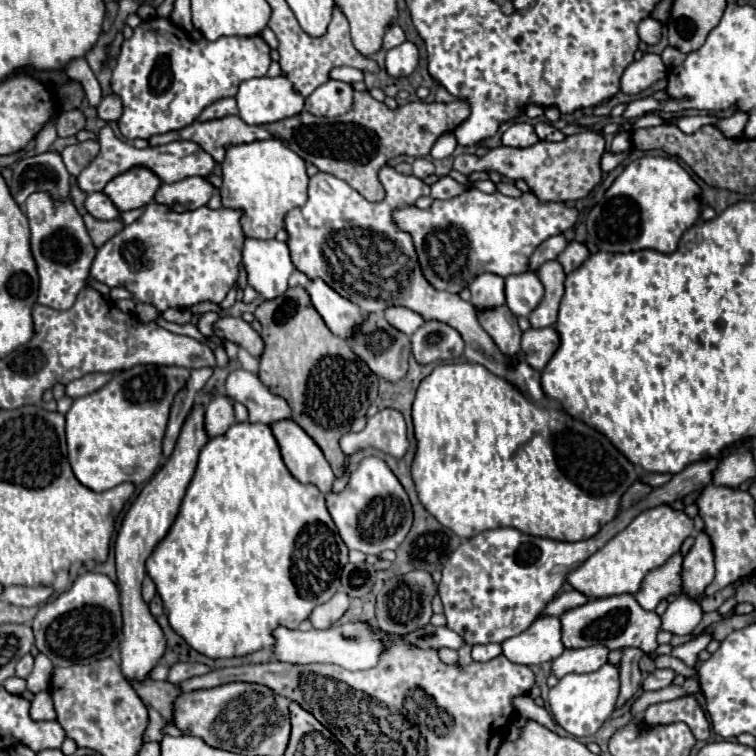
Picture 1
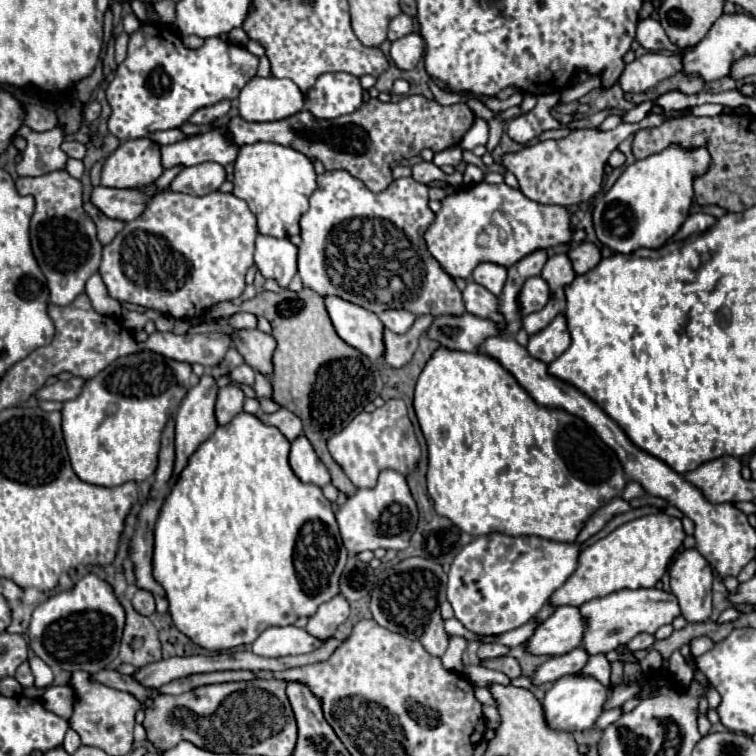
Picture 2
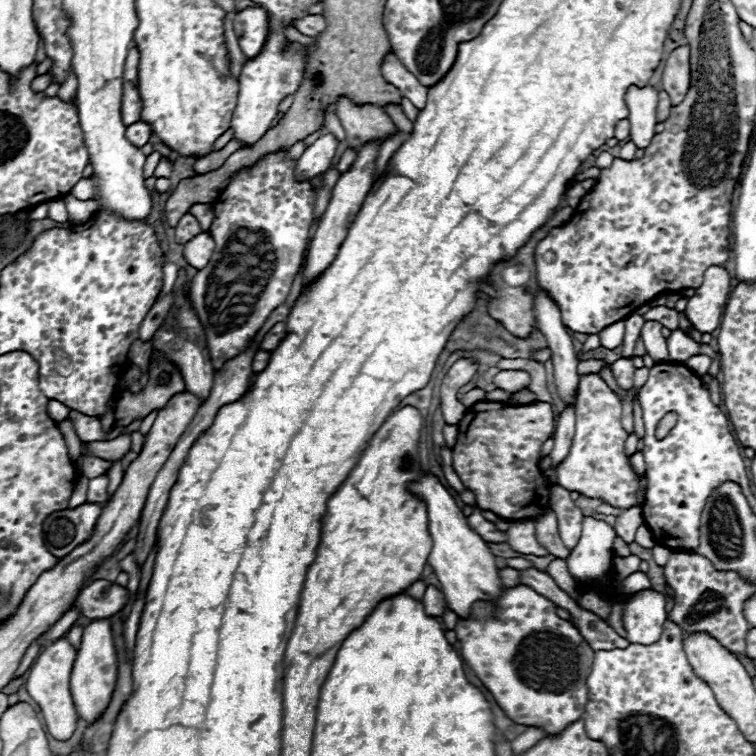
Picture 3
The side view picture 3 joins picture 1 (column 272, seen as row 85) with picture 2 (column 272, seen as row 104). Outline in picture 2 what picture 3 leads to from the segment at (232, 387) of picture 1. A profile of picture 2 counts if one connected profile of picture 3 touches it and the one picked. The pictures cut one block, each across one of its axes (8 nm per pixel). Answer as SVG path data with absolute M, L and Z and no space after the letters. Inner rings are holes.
M280 408L274 414L262 414L260 420L266 422L266 424L276 426L290 442L294 442L298 436L302 436L302 420L296 414L292 414L290 410Z

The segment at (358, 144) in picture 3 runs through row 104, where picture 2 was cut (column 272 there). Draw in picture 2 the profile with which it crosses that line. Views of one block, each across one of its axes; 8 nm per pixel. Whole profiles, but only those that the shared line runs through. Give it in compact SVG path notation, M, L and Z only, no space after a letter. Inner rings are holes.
M238 330L232 334L234 348L244 356L246 364L270 378L272 374L272 354L276 340L260 330Z

